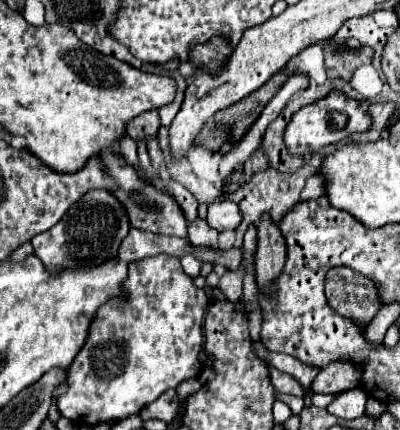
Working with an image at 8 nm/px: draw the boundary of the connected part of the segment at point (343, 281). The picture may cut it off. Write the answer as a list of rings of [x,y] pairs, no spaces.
[[[349,267],[329,269],[325,279],[325,297],[331,309],[349,317],[357,327],[367,327],[383,307],[375,283]]]

